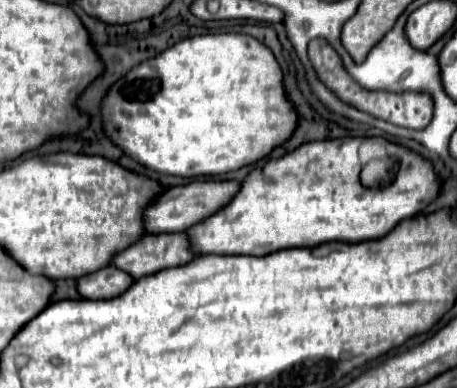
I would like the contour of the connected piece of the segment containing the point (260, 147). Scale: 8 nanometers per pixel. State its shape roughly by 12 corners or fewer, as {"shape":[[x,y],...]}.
{"shape":[[183,39],[105,93],[155,173],[221,175],[297,123],[273,53]]}

